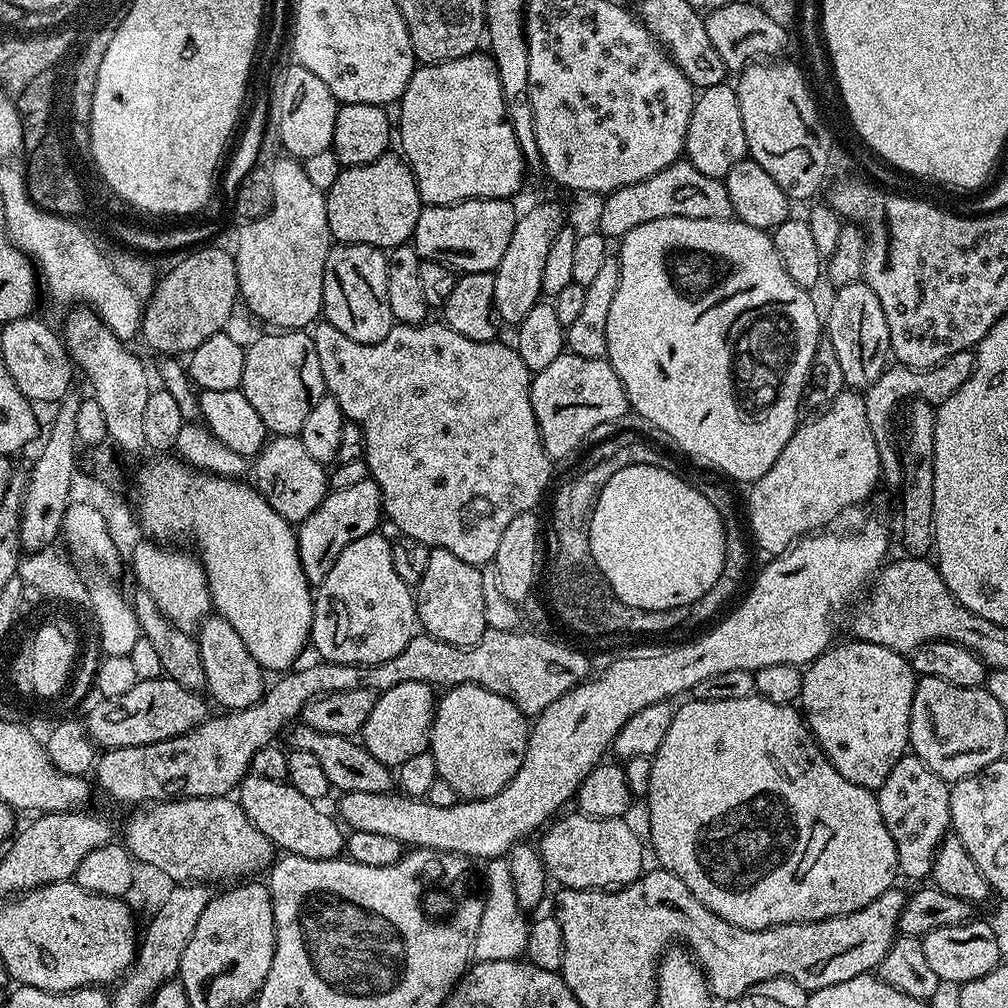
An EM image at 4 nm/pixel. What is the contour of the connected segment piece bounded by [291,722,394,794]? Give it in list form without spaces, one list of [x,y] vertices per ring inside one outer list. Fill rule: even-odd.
[[[303,722],[297,723],[291,732],[291,747],[295,750],[306,750],[306,754],[314,754],[314,758],[318,758],[322,770],[326,770],[329,785],[335,791],[337,788],[337,793],[382,794],[393,791],[393,769],[387,764],[378,762],[378,758],[374,758],[374,754],[370,754],[370,750],[366,750],[363,743],[357,742],[353,737],[342,734],[322,734]]]

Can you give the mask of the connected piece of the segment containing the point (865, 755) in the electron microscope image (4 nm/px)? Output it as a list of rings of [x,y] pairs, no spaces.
[[[852,638],[849,641],[849,644],[833,643],[831,648],[803,669],[804,681],[798,704],[816,737],[816,743],[827,754],[838,774],[863,788],[879,790],[882,782],[886,782],[886,774],[894,770],[894,762],[909,751],[910,706],[914,702],[918,676],[913,672],[907,655],[865,640]]]

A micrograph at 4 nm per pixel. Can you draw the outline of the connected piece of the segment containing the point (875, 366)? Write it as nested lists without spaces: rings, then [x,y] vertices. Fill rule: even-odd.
[[[863,280],[835,289],[824,322],[826,338],[834,346],[841,363],[844,383],[854,390],[865,390],[883,373],[890,352],[889,327],[882,304],[874,290]]]

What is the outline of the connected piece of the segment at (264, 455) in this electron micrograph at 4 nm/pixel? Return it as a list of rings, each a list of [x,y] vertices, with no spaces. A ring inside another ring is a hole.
[[[276,436],[269,439],[264,449],[254,457],[252,472],[256,475],[254,487],[260,492],[282,518],[289,522],[305,520],[314,510],[318,510],[324,497],[328,495],[329,473],[325,465],[319,464],[314,458],[310,458],[306,446],[302,446],[299,436]]]

